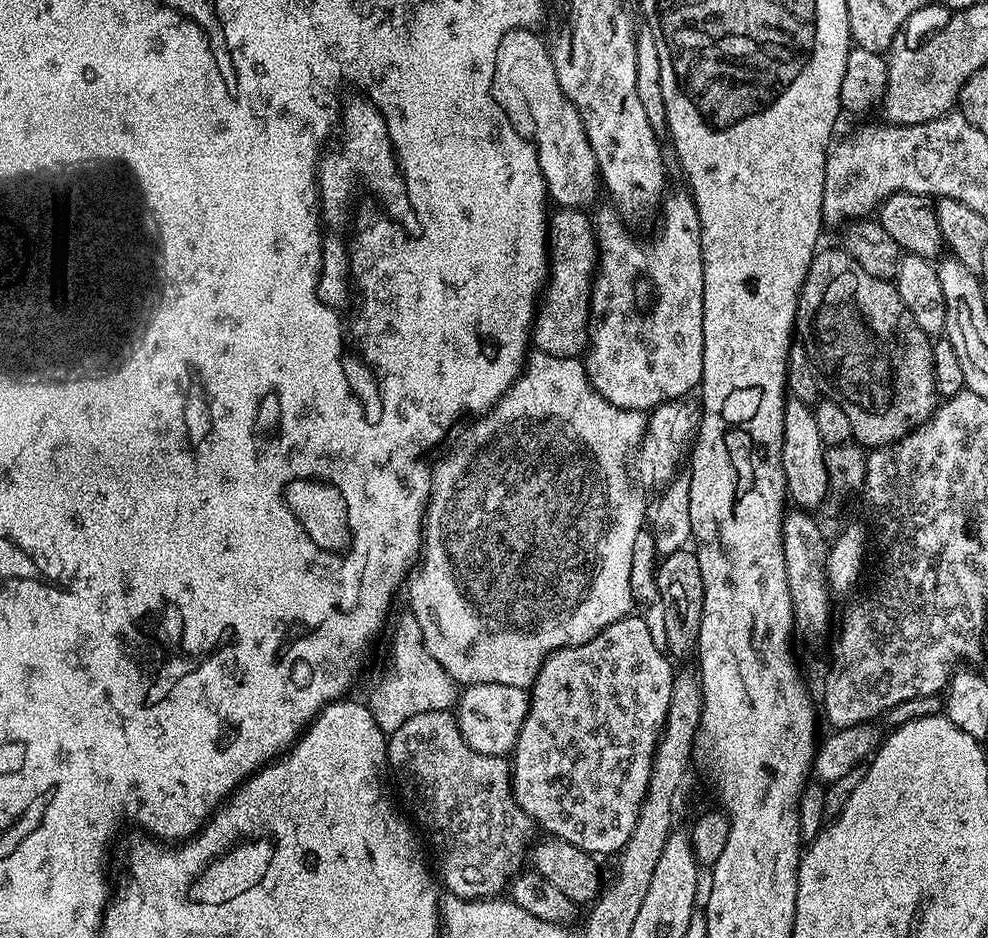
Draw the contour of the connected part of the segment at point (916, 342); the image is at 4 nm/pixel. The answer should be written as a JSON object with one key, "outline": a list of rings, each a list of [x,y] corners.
{"outline":[[[836,248],[817,251],[812,257],[798,298],[795,331],[804,342],[816,332],[814,363],[827,391],[828,388],[832,391],[829,392],[831,399],[836,400],[838,406],[846,410],[846,418],[850,418],[852,440],[868,450],[887,448],[910,430],[925,424],[938,407],[934,344],[903,304],[895,283],[866,274],[848,252]]]}

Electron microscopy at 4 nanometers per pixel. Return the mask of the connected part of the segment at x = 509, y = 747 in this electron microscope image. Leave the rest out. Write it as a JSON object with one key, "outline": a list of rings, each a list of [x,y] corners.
{"outline":[[[467,685],[459,693],[454,715],[462,738],[470,746],[470,750],[478,750],[478,754],[507,757],[515,749],[522,724],[526,722],[529,699],[529,693],[518,686]]]}

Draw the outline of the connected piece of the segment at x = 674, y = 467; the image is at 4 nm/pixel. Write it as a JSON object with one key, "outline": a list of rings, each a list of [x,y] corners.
{"outline":[[[688,398],[668,401],[651,411],[644,436],[634,452],[634,457],[636,456],[634,472],[637,479],[640,478],[641,485],[646,484],[656,490],[661,489],[667,486],[679,471],[681,467],[679,464],[683,457],[684,459],[687,457],[700,426],[702,410],[697,401],[690,401]]]}

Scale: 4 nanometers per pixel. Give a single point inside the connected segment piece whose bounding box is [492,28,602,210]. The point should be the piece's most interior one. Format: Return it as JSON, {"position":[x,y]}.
{"position":[525,84]}

